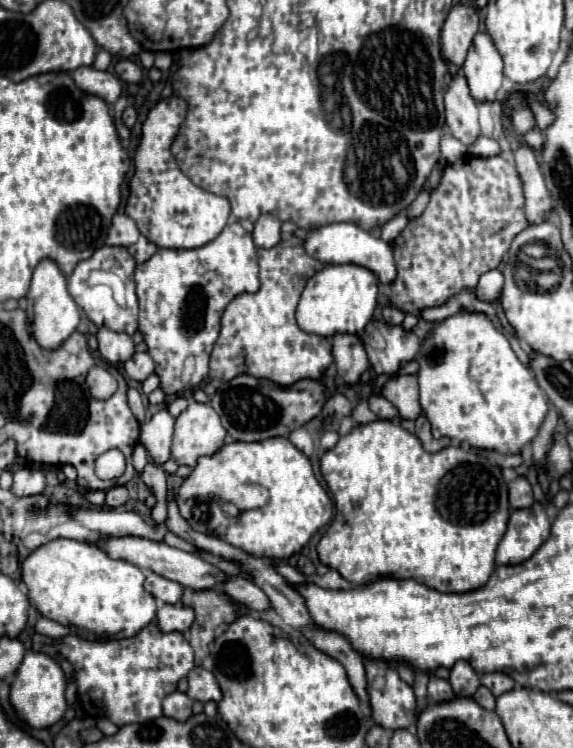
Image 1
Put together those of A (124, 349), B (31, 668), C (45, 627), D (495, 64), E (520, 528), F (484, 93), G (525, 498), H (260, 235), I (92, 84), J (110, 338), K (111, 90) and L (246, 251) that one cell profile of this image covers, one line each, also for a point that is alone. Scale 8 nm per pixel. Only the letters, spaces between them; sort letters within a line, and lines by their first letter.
A J
B
C
D F
E
G
H
I K
L

